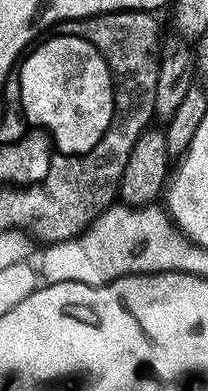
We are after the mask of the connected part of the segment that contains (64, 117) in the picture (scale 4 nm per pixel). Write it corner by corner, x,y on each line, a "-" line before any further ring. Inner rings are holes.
59,33
48,36
23,58
19,66
20,109
31,126
46,123
62,149
84,151
98,139
110,117
107,68
84,41
64,39

